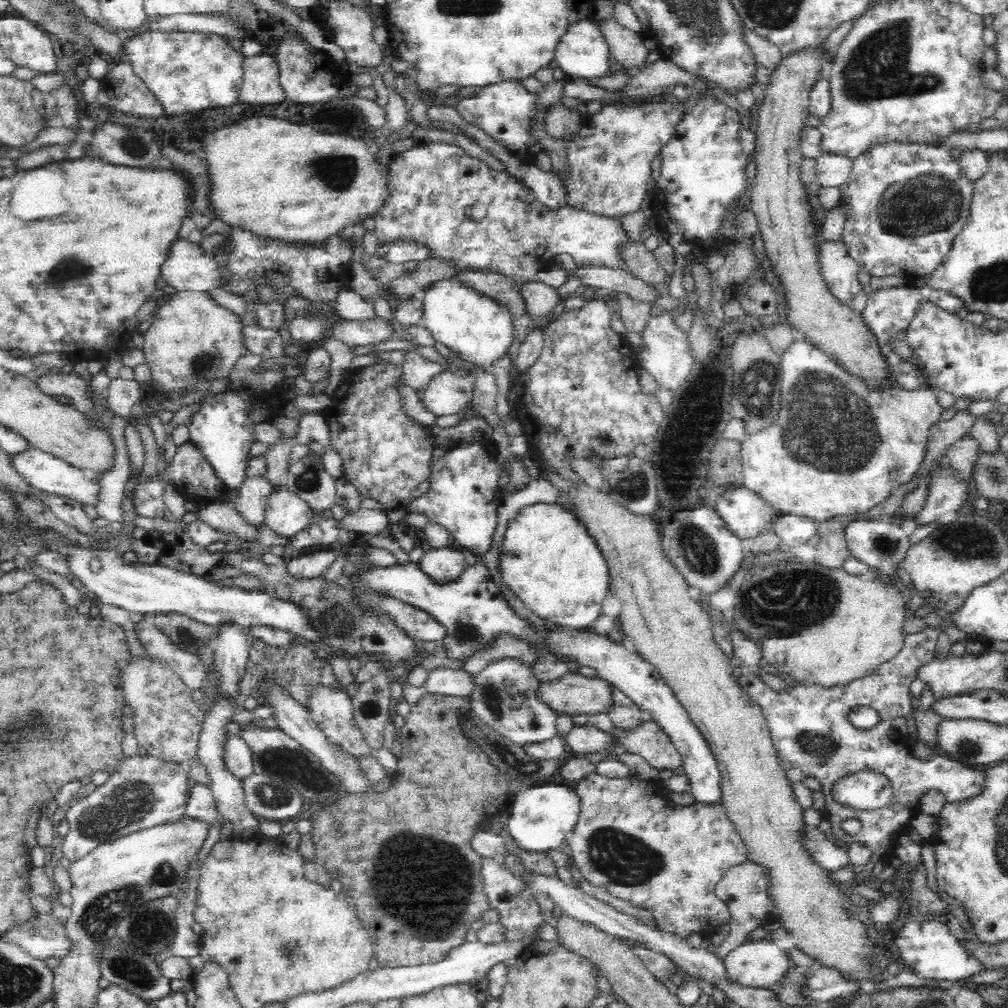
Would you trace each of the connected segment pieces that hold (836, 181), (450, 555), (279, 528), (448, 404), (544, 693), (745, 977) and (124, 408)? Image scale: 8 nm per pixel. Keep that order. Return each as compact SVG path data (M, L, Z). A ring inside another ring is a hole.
M824 154L815 158L816 183L820 190L848 183L853 162L846 156Z
M457 545L430 547L421 558L422 569L438 581L454 579L467 567L466 555Z
M284 486L272 491L266 506L265 525L282 538L294 538L312 521L312 509Z
M443 370L432 378L426 388L422 403L439 417L460 413L473 398L474 377L460 376L450 370Z
M579 673L565 675L561 680L542 683L541 696L558 712L597 715L607 713L614 705L617 687L595 675L587 678Z
M768 938L741 944L724 957L724 963L728 977L758 988L783 982L794 966L788 952Z
M120 377L110 379L104 396L109 409L128 420L130 420L129 412L132 406L142 398L138 381L124 380Z

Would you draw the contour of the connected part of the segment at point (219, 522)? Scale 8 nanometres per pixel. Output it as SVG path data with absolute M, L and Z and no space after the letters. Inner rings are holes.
M208 502L197 512L197 518L224 533L234 533L241 538L254 538L256 532L245 525L244 519L229 504Z

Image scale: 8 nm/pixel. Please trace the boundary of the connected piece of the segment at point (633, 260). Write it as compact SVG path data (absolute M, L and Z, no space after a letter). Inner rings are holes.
M634 242L624 252L624 259L628 263L628 270L639 279L644 279L648 284L658 285L663 282L666 274L656 255L648 251L644 244Z

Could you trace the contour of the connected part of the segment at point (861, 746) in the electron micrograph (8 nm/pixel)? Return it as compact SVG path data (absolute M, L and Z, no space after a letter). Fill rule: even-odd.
M929 626L905 634L902 637L902 650L894 658L882 663L871 675L836 687L800 683L794 688L790 687L786 693L776 693L746 669L742 670L742 676L738 679L740 687L758 703L765 715L774 745L778 749L778 760L786 769L800 770L804 776L821 781L821 792L825 800L823 813L825 819L832 823L832 838L841 845L858 842L872 850L870 859L861 870L862 882L870 882L874 878L872 872L876 863L886 854L892 853L894 836L898 834L900 826L910 823L918 811L923 793L934 788L946 797L947 803L964 804L978 799L989 784L986 771L964 767L959 761L948 759L941 752L928 762L916 759L909 750L906 736L892 726L896 718L906 717L910 713L910 685L918 680L919 671L933 662L938 635L937 629ZM862 706L872 706L878 710L883 722L870 730L857 728L850 721L850 714ZM860 772L873 772L888 778L892 788L890 801L880 808L859 809L836 800L833 789L846 781L848 776L856 776ZM847 818L857 818L862 830L854 834L846 832L842 822Z

